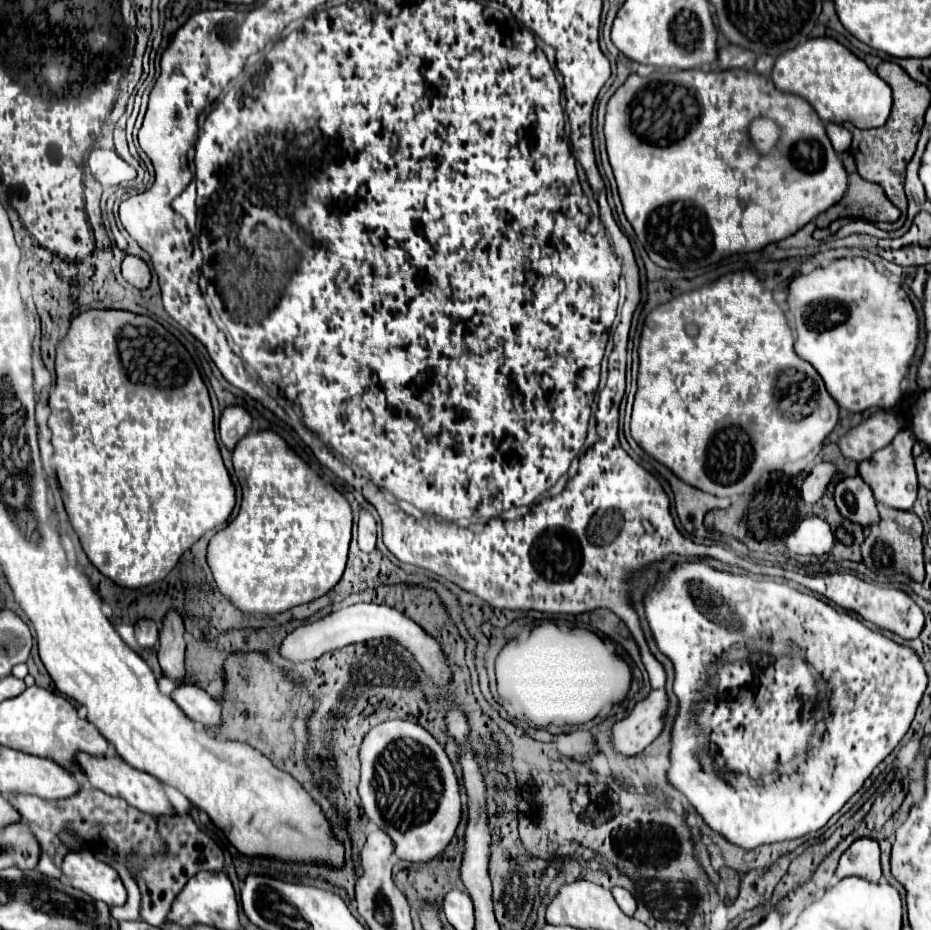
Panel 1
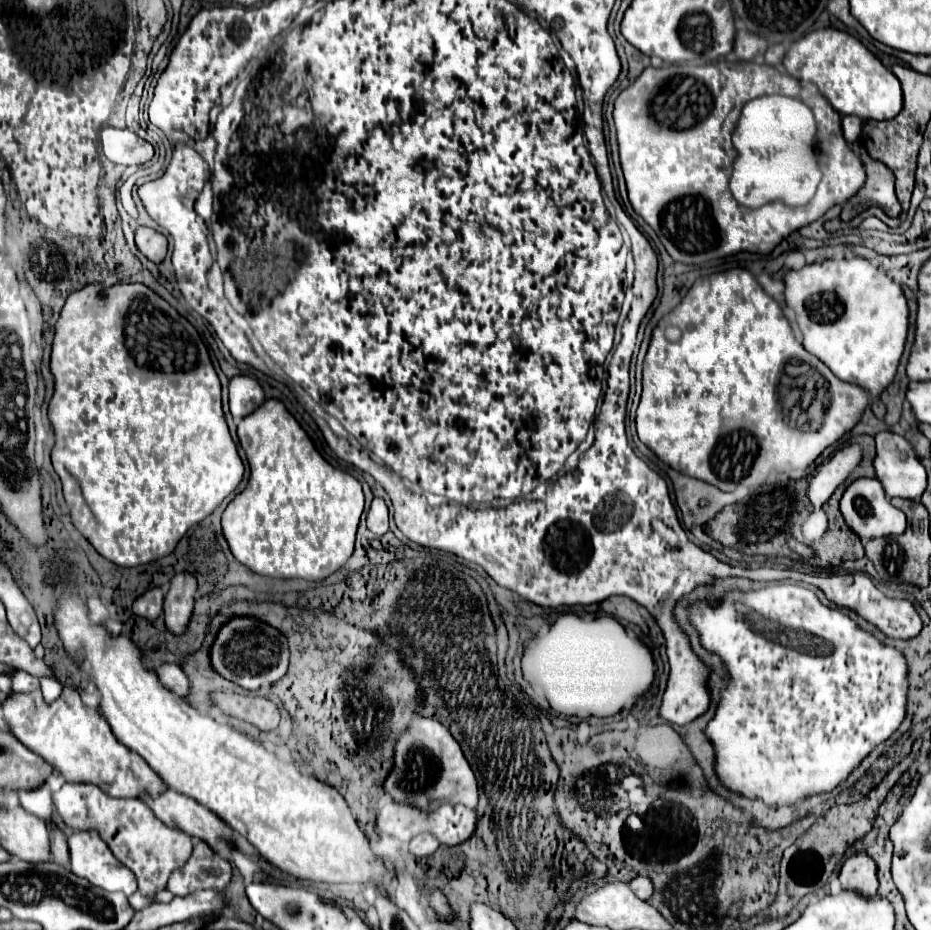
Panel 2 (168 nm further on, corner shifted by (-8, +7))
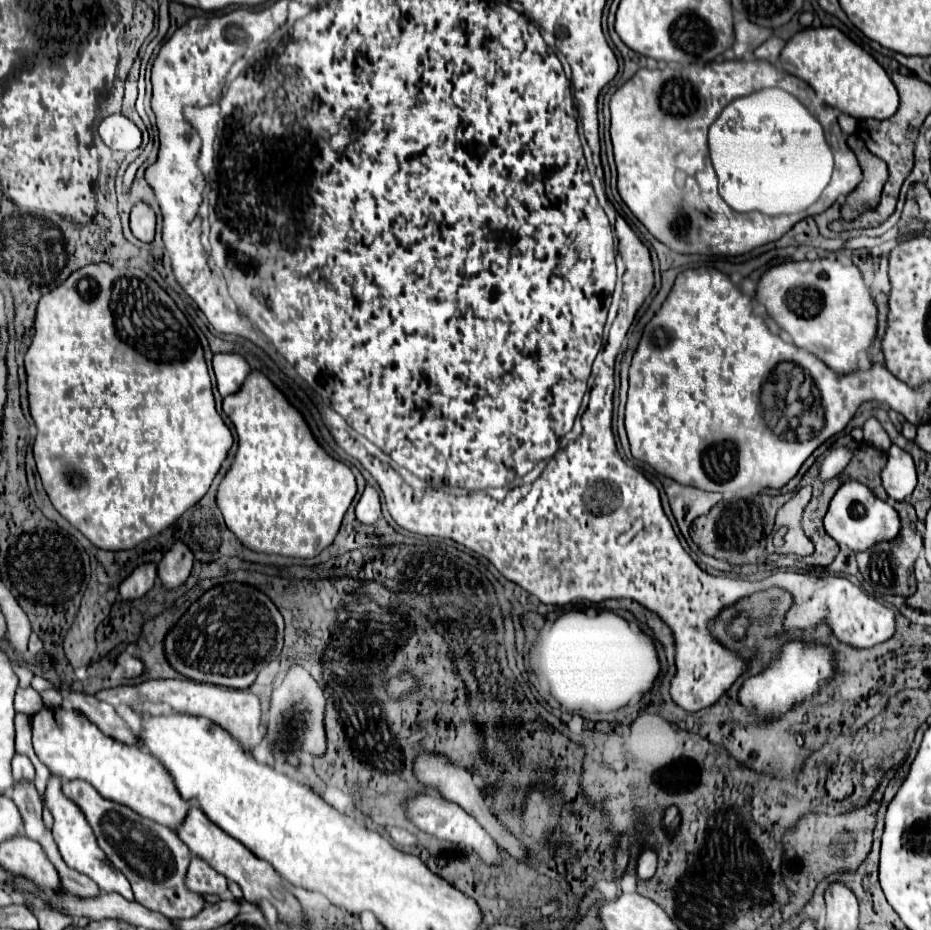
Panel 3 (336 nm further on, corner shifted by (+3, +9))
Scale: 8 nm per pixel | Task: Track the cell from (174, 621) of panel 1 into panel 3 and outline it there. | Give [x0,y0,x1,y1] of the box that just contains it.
[159,544,193,590]

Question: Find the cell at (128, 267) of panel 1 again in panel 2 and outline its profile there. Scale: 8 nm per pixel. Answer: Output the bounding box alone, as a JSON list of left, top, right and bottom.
[136,226,168,264]

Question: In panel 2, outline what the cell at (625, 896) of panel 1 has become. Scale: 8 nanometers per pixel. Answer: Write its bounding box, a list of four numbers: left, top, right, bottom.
[630,876,652,900]

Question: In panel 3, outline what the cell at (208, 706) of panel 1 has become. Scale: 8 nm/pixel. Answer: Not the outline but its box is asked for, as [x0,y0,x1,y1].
[117,652,145,678]

